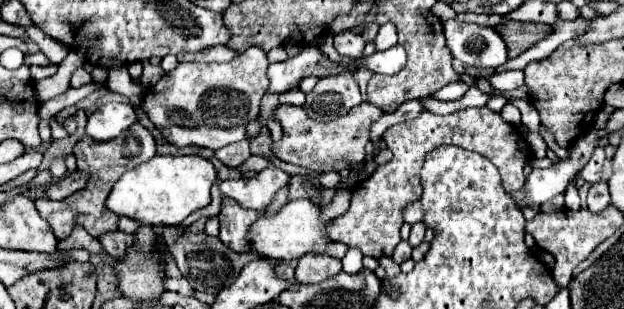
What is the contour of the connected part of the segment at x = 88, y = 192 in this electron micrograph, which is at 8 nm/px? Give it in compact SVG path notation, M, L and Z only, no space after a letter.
M134 122L130 128L126 128L118 138L110 140L110 142L104 142L104 144L88 144L88 140L80 140L76 146L74 146L74 156L76 156L76 162L78 162L78 168L80 170L86 170L90 172L90 180L88 184L78 192L78 194L72 194L60 202L52 202L52 200L36 200L36 208L40 212L40 216L44 220L48 220L48 224L52 226L54 234L58 240L70 236L74 224L80 224L88 230L88 234L92 234L94 238L98 238L100 234L104 232L110 232L110 230L116 230L116 220L118 216L112 214L112 212L106 212L104 208L104 200L106 196L110 194L114 182L118 182L118 178L134 168L136 164L142 164L142 162L148 162L152 156L156 154L156 142L154 142L154 136L140 124L140 122Z

